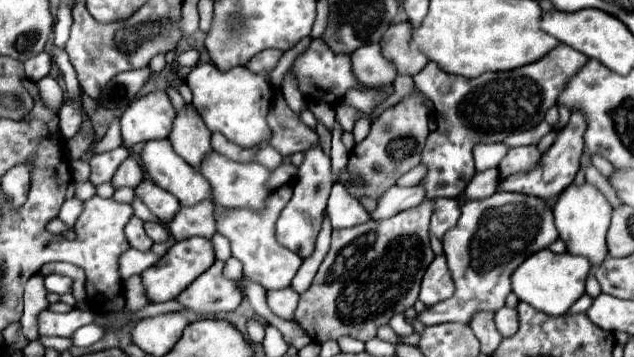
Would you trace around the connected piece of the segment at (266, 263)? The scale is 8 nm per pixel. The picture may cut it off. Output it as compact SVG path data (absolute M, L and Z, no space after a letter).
M283 184L269 196L269 202L261 214L253 214L251 210L223 210L219 216L221 222L217 222L217 232L229 238L233 256L243 264L243 278L253 280L267 290L289 286L303 262L295 252L281 246L275 238L275 222L279 218L279 212L291 200L291 192L291 184Z

